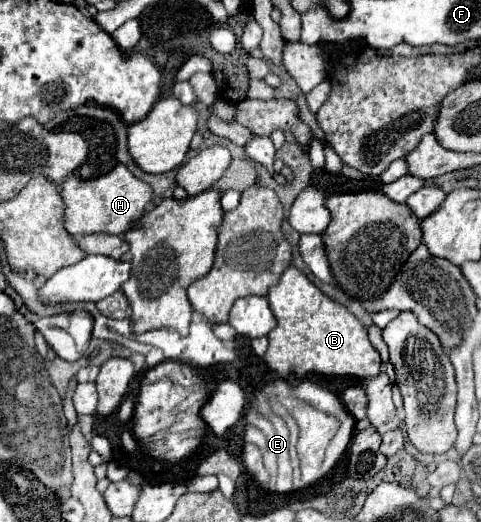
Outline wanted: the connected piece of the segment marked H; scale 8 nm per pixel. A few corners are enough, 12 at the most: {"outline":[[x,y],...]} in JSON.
{"outline":[[118,164],[60,184],[66,230],[124,234],[154,196]]}

